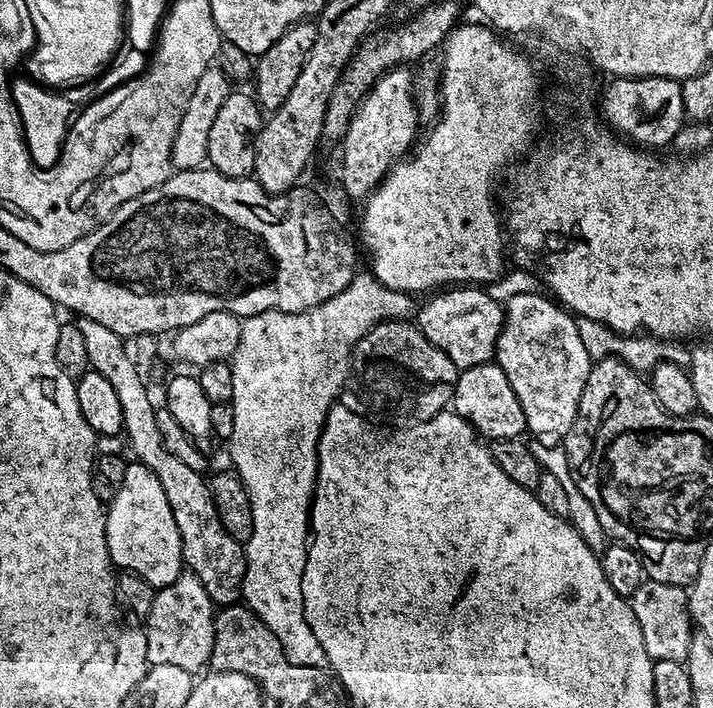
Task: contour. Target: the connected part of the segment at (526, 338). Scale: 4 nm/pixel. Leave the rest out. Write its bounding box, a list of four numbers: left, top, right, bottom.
[494,291,594,448]

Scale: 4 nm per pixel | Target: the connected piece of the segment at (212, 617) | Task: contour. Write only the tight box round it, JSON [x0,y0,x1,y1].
[143,571,216,674]

